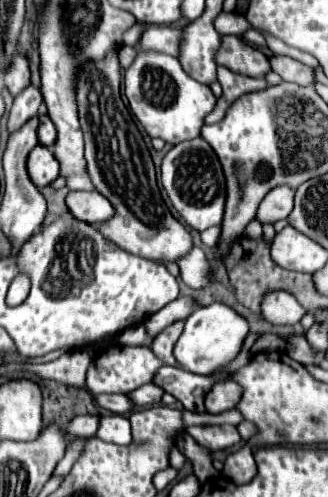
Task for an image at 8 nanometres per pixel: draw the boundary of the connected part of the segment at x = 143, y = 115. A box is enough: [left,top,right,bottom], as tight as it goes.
[124,50,216,144]

